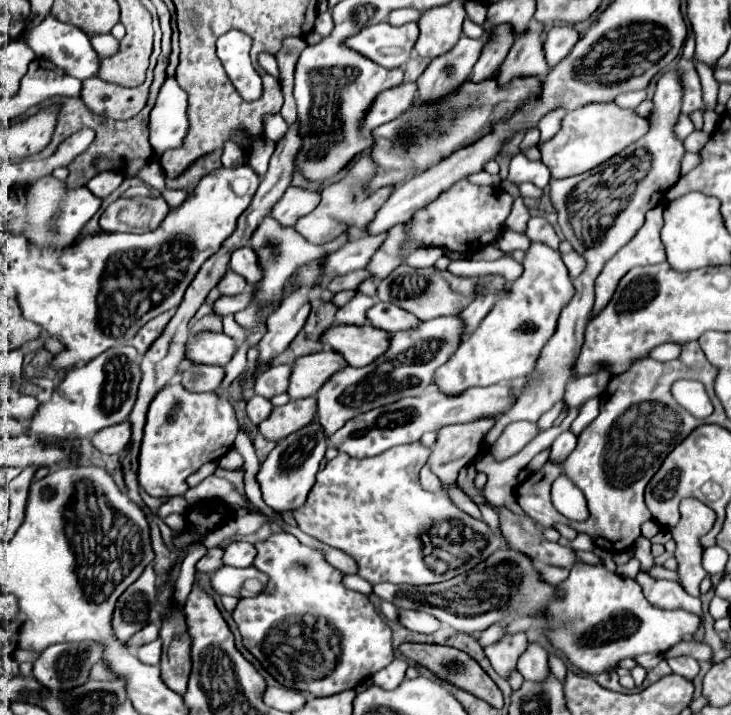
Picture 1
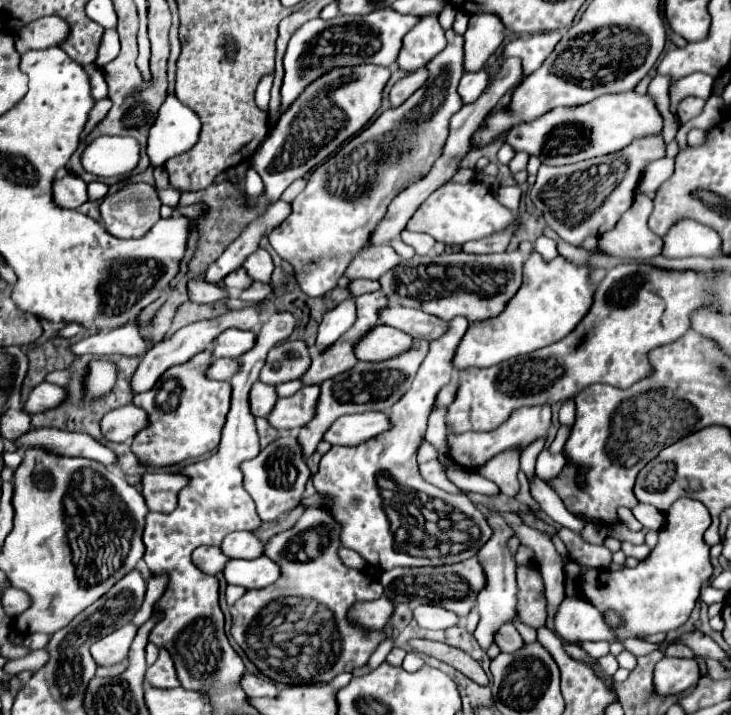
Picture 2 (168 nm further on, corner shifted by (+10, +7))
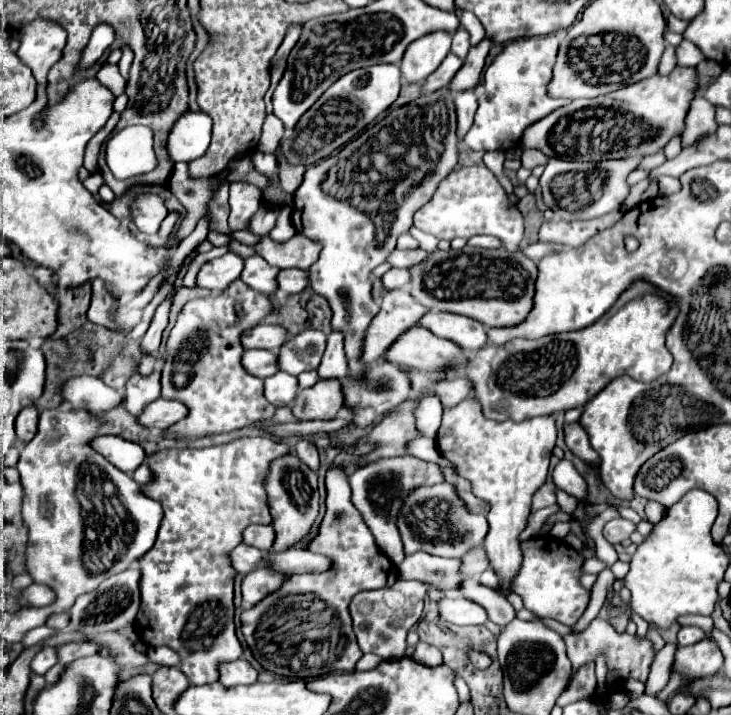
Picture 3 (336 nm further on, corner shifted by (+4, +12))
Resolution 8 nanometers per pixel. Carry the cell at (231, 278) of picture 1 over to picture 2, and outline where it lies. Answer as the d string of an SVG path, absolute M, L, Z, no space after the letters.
M237 269L233 273L229 273L225 279L223 279L223 285L229 289L229 291L241 291L241 289L247 289L251 285L245 269Z

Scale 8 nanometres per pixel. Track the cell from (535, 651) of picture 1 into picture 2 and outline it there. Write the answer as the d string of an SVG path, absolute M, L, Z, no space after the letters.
M509 623L509 625L503 625L499 631L497 631L497 637L495 637L495 643L499 645L499 649L503 653L517 653L525 641L523 637L519 635L519 631Z

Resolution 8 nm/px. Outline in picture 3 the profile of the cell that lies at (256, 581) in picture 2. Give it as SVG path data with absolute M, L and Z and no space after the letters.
M291 548L277 556L269 554L267 562L285 574L303 574L303 572L325 572L331 568L331 558L311 552L309 548Z

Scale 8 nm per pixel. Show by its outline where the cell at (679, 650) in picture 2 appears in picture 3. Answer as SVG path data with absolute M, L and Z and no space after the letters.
M685 626L677 634L677 644L687 646L687 644L695 644L695 642L699 642L703 638L705 638L705 632L699 626Z

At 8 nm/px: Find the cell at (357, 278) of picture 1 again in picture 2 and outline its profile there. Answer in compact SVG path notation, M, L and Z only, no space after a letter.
M369 245L365 247L347 267L347 279L379 279L383 273L399 263L397 253L391 245Z

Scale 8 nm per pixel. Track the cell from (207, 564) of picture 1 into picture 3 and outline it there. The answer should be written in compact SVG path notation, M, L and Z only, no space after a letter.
M239 544L239 548L235 548L235 552L231 552L231 560L233 560L233 568L239 574L247 574L263 562L263 552L259 552L253 546Z

